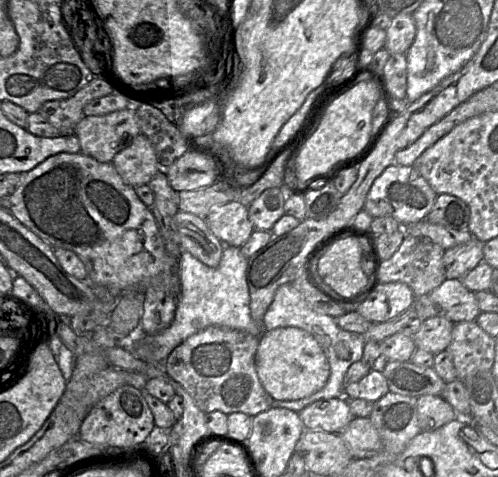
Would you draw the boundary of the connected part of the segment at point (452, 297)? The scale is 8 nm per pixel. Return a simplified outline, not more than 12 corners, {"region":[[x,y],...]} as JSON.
{"region":[[445,279],[415,297],[421,321],[453,323],[481,312],[475,292],[461,279]]}

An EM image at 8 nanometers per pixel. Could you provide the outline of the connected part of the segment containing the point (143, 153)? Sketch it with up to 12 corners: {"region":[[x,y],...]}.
{"region":[[142,133],[112,164],[132,187],[148,184],[162,169]]}

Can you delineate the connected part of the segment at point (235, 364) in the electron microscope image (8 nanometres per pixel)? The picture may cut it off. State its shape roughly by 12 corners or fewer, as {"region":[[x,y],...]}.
{"region":[[209,326],[166,372],[205,413],[272,407],[255,367],[260,337]]}

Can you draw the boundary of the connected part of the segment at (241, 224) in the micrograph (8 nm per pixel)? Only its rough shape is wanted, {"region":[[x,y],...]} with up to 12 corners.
{"region":[[213,206],[205,220],[224,245],[241,247],[254,231],[248,207]]}

